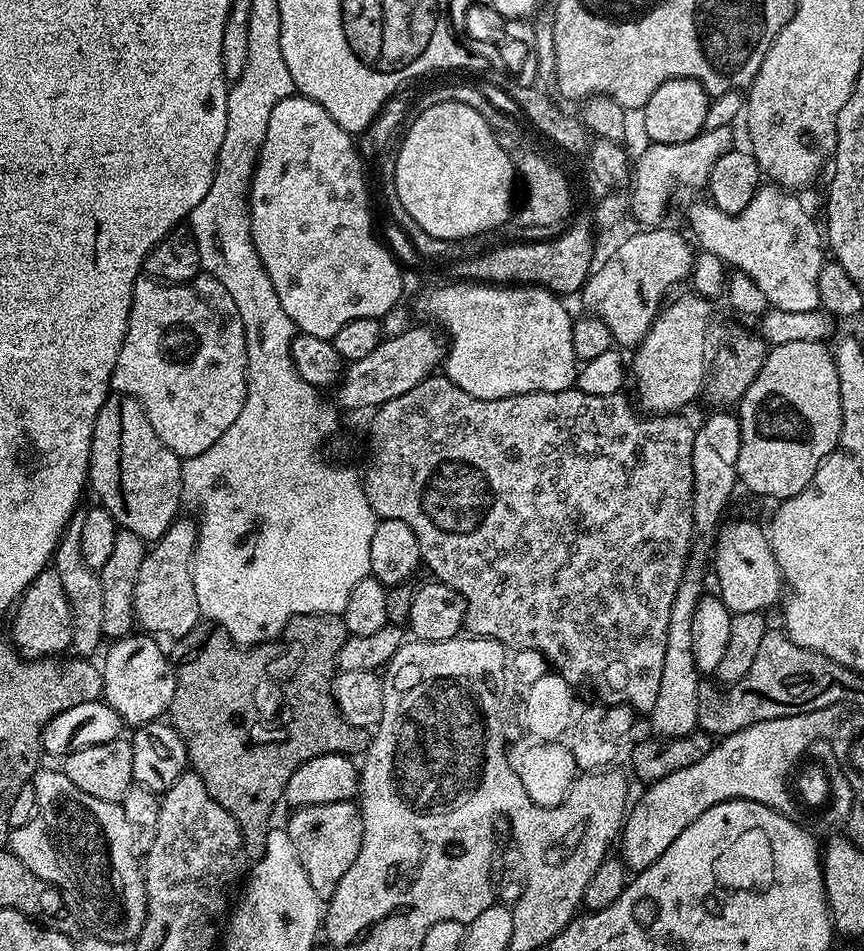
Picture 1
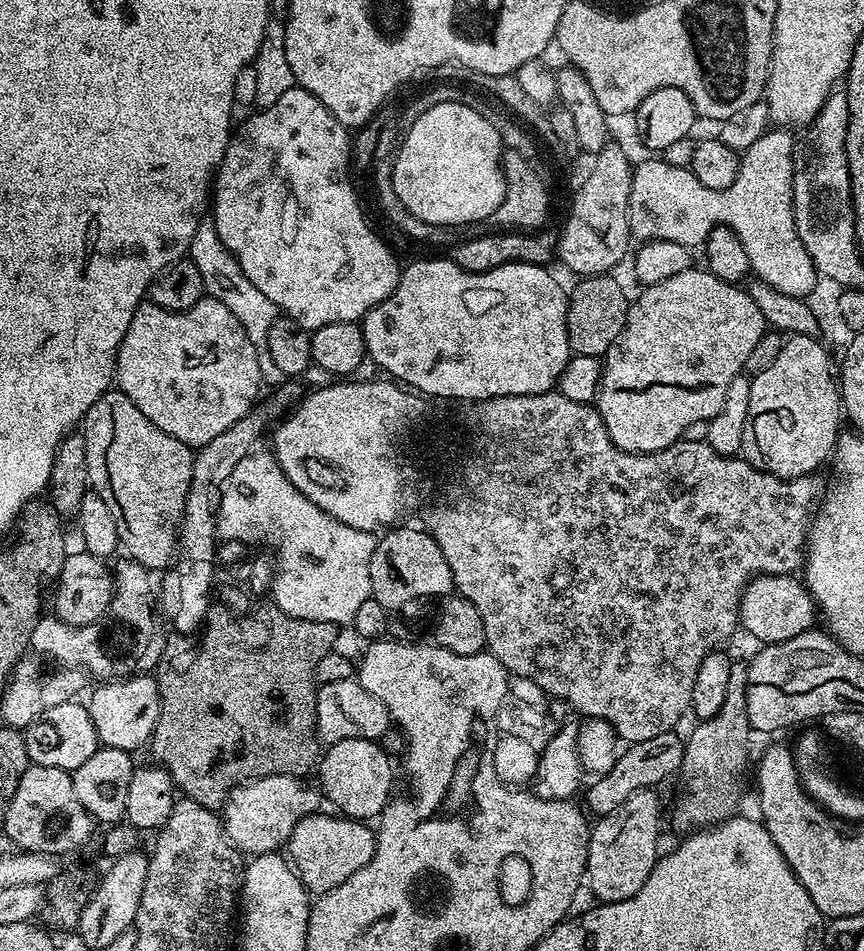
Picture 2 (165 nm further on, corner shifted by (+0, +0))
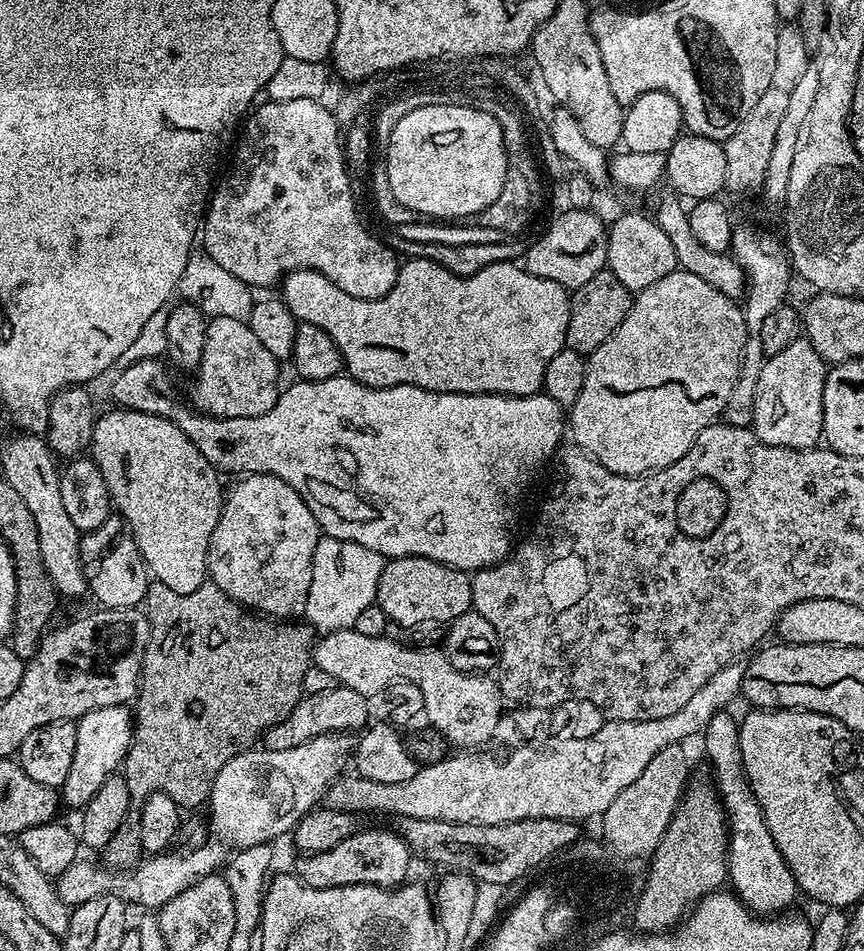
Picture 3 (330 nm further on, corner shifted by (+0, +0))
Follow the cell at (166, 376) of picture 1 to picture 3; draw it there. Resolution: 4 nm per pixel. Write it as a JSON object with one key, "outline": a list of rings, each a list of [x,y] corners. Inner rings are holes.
{"outline":[[[213,316],[205,334],[204,353],[194,372],[197,380],[192,388],[191,403],[204,415],[218,418],[250,418],[266,414],[282,391],[280,368],[274,354],[258,342],[247,322],[229,316]]]}

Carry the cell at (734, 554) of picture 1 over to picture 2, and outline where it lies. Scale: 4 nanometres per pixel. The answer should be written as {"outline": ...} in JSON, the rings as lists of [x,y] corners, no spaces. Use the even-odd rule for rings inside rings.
{"outline":[[[795,575],[786,576],[758,576],[744,587],[740,596],[740,623],[744,628],[760,640],[761,645],[781,644],[798,634],[809,631],[812,624],[818,620],[818,609],[816,601],[809,594],[807,588]]]}

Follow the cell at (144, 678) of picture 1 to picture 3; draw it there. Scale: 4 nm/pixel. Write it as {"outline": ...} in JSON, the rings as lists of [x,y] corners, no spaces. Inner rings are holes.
{"outline":[[[128,704],[118,706],[102,706],[98,710],[90,710],[79,720],[75,721],[76,741],[74,742],[74,762],[70,762],[70,774],[66,774],[66,782],[62,789],[62,800],[76,810],[83,809],[90,802],[94,794],[106,782],[108,776],[113,775],[123,765],[124,755],[128,753],[128,747],[132,741],[132,725],[134,723],[134,712]]]}

